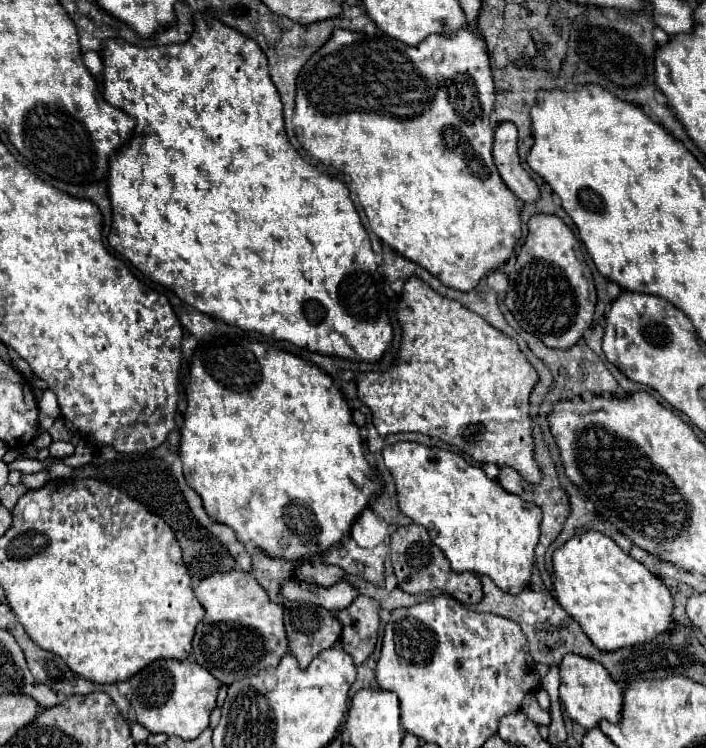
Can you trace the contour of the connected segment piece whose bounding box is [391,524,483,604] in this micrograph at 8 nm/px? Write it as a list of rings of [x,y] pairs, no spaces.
[[[419,524],[399,526],[391,534],[391,562],[395,568],[395,576],[399,580],[399,588],[405,590],[407,594],[423,594],[439,590],[457,598],[463,604],[477,604],[483,598],[479,576],[471,572],[461,572],[461,574],[453,572],[445,554],[431,542],[427,530],[421,528]]]

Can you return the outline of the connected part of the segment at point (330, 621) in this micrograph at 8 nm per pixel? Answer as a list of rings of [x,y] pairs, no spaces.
[[[309,602],[285,606],[285,628],[289,650],[303,670],[321,650],[333,648],[341,638],[341,622],[329,610]]]

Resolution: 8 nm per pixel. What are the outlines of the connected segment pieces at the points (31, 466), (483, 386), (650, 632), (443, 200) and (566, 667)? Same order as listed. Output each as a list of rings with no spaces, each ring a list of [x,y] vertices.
[[[49,456],[45,462],[39,462],[37,459],[30,459],[26,457],[19,457],[13,462],[8,464],[9,470],[19,470],[23,474],[30,474],[38,472],[39,470],[47,469],[47,466],[57,460],[52,456]]]
[[[409,278],[405,282],[397,320],[403,328],[403,340],[399,350],[399,360],[387,372],[361,374],[357,382],[359,400],[367,404],[373,412],[373,424],[381,436],[397,432],[419,432],[427,436],[437,436],[447,444],[457,446],[461,452],[469,454],[475,462],[493,462],[499,466],[515,468],[525,480],[537,484],[541,482],[541,466],[533,458],[533,428],[529,416],[529,398],[539,382],[537,370],[521,352],[519,344],[487,324],[481,316],[467,310],[457,300],[443,298],[429,284],[419,278]]]
[[[589,530],[581,536],[573,536],[553,554],[553,586],[557,602],[571,614],[573,620],[583,628],[587,638],[601,650],[611,652],[623,646],[635,646],[655,640],[659,634],[671,630],[673,624],[673,598],[669,588],[653,576],[641,562],[623,552],[611,538],[601,532]]]
[[[477,26],[461,28],[457,36],[445,38],[445,36],[429,36],[417,46],[405,46],[403,42],[387,36],[387,34],[357,34],[349,30],[337,30],[333,32],[329,44],[313,56],[305,68],[301,70],[301,76],[297,80],[297,100],[295,100],[295,114],[293,114],[293,126],[299,138],[299,144],[303,152],[309,156],[313,164],[317,164],[321,170],[337,170],[341,172],[351,184],[355,186],[355,192],[359,196],[361,206],[365,208],[365,214],[369,218],[371,230],[393,250],[397,250],[407,260],[423,266],[433,276],[437,276],[445,286],[451,286],[461,292],[471,292],[487,272],[497,270],[503,266],[515,252],[515,246],[521,238],[521,208],[517,196],[505,186],[501,180],[495,162],[493,162],[493,112],[495,102],[495,90],[489,70],[489,56],[485,42],[481,34],[477,32]]]
[[[565,656],[565,660],[559,666],[561,670],[561,704],[565,706],[571,720],[579,722],[585,730],[593,730],[599,726],[599,722],[607,720],[617,724],[621,720],[623,712],[623,690],[611,680],[609,672],[601,668],[601,664],[581,658],[581,656]]]

